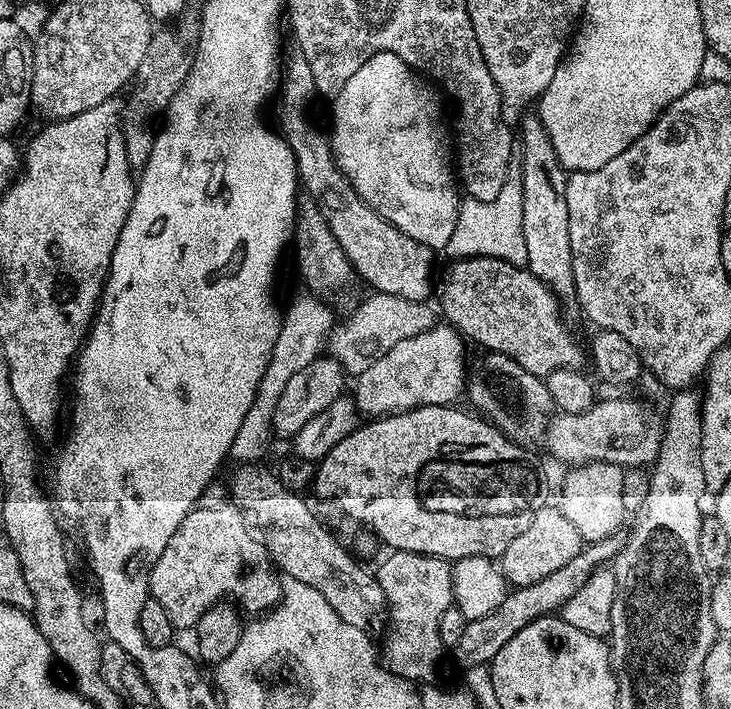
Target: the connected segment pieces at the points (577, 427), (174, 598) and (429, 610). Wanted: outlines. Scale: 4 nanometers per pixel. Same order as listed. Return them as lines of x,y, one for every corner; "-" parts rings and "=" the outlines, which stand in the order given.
597,399
582,414
556,414
548,421
546,443
552,452
560,460
565,460
565,465
575,466
577,464
618,464
621,468
644,468
651,465
660,449
660,438
662,435
662,420
655,416
648,408
643,408
636,400
604,400
=
227,503
221,508
197,506
190,514
186,514
182,526
178,526
166,550
162,550
162,556
147,573
151,599
162,602
166,614
170,614
173,629
195,629
202,614
206,614
206,610
210,610
225,598
235,602
245,613
256,612
252,614
263,614
275,608
278,603
281,577
268,554
268,545
250,527
250,520
245,512
237,508
235,503
=
417,552
387,553
384,565
374,575
384,591
388,633
382,644
382,663
388,671
403,680
428,682
440,668
446,649
440,637
442,614
453,607
452,564

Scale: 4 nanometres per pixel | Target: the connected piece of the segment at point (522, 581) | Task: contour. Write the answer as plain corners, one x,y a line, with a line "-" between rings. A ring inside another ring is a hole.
541,510
534,514
530,526
526,526
526,530
522,530
522,534
518,534
510,546
506,546
504,553
498,557
498,567
509,585
525,588
542,582
542,578
554,574
554,570
562,570
562,566
578,555
585,544
574,522
570,522
564,512

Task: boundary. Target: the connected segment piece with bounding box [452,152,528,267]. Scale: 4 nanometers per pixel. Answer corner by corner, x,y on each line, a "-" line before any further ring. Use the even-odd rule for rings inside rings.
514,152
507,168
508,180
503,184
499,197
493,202
479,202
472,197
461,201
458,222
455,224
453,241
468,243
467,251
474,256
494,257
514,266
525,267
526,242
522,233
522,182
521,156

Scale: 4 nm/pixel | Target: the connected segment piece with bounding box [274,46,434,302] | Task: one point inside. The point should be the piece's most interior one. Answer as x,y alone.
390,262

